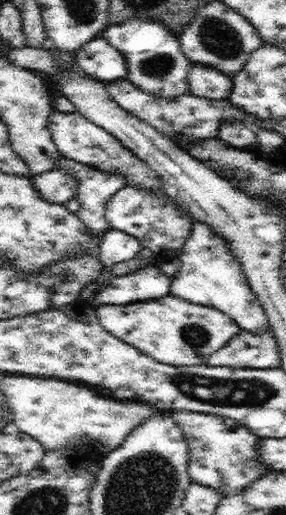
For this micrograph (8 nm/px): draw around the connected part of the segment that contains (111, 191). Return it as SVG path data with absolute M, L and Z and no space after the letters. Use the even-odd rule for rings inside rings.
M64 155L59 169L74 173L81 179L80 193L76 199L81 203L78 215L91 229L94 239L103 241L112 225L108 220L108 207L113 197L129 185L128 176L106 172L100 168L76 162Z

